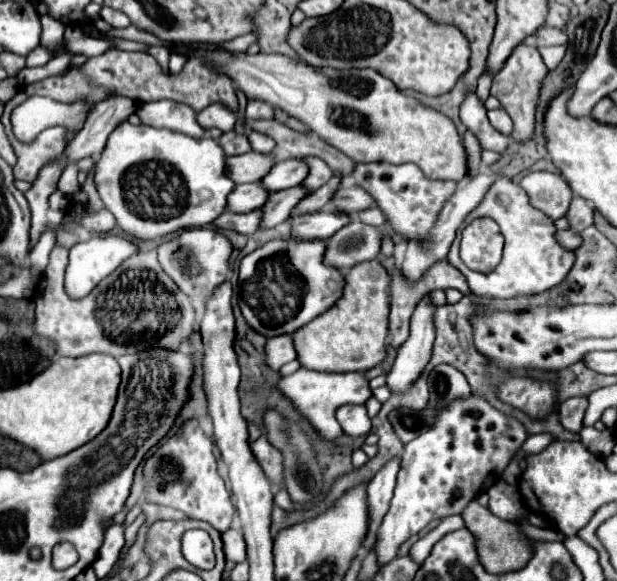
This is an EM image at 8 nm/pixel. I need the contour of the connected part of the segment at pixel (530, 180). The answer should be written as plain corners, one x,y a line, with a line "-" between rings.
531,172
519,184
529,194
533,206
543,210
549,218
557,220
569,210
573,192
561,174

